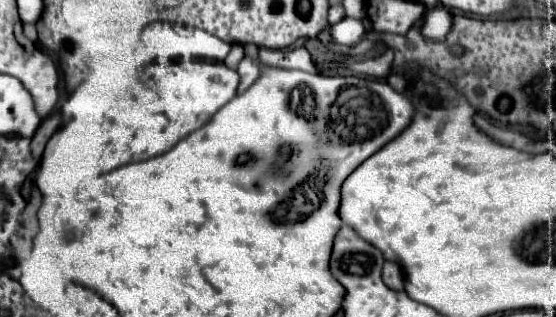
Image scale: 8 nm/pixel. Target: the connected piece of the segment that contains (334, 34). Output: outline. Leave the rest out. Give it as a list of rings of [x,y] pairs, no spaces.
[[[345,18],[337,24],[333,24],[329,28],[331,32],[331,40],[339,46],[355,46],[357,42],[361,42],[365,30],[363,30],[363,24],[353,20],[353,18]]]

